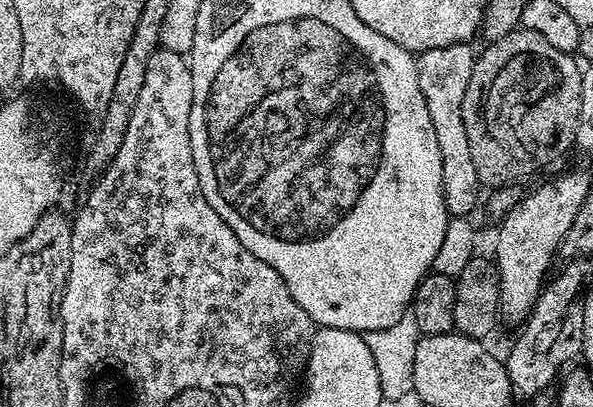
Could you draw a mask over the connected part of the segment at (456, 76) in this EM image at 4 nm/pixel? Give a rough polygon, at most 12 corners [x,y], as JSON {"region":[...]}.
{"region":[[470,42],[418,52],[415,68],[441,151],[448,216],[467,217],[481,184],[461,101]]}

